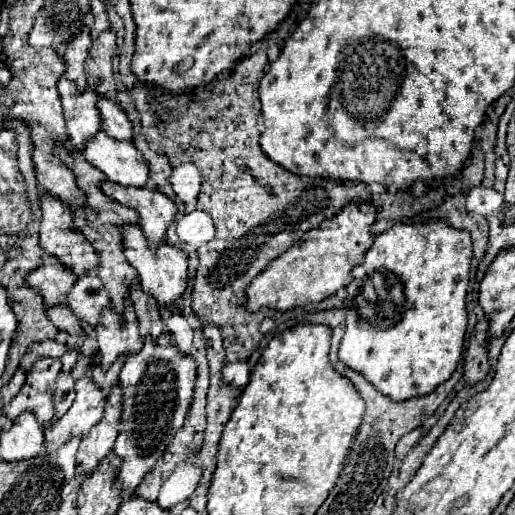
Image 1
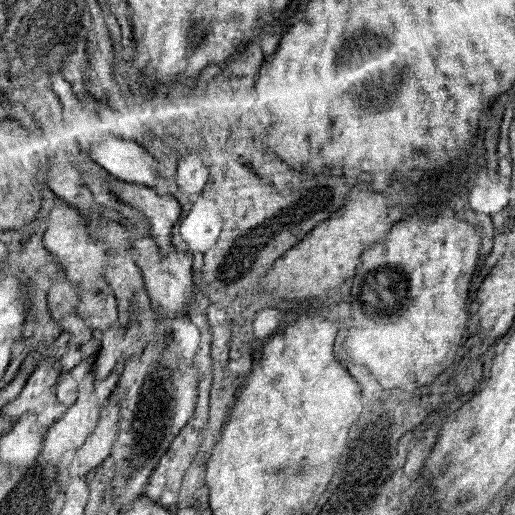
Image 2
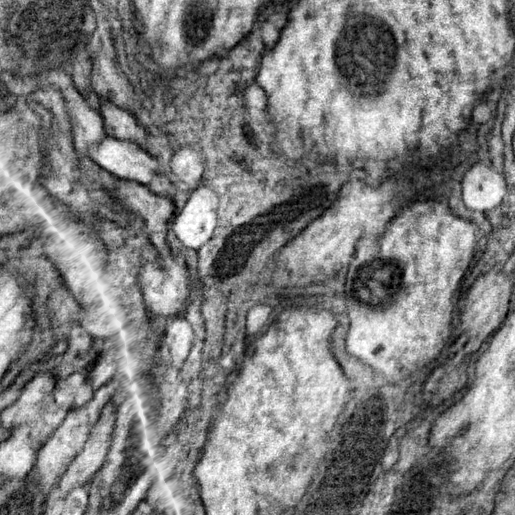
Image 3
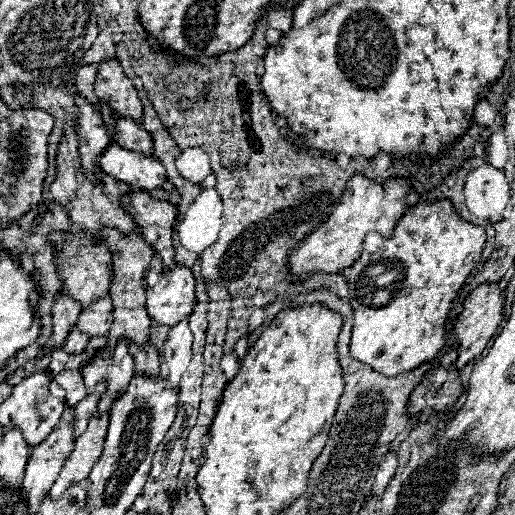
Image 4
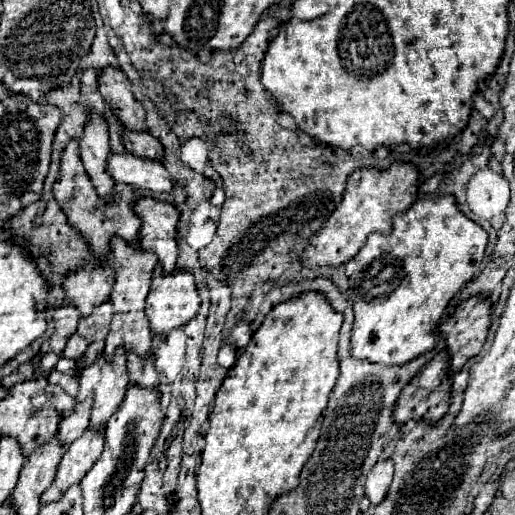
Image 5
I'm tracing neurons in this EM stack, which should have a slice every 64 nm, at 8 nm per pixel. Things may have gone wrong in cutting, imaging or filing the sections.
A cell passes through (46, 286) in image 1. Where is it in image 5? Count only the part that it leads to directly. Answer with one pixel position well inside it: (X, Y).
(66, 318)

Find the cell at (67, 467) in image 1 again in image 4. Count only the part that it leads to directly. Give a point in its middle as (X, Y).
(62, 514)

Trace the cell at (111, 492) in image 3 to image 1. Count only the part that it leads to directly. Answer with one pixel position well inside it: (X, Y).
(159, 383)

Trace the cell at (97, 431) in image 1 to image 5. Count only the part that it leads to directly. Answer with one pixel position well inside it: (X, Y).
(79, 457)

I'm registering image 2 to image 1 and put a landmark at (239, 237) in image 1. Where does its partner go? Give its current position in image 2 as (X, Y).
(243, 236)

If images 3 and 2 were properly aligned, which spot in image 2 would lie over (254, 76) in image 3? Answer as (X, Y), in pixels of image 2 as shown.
(254, 84)

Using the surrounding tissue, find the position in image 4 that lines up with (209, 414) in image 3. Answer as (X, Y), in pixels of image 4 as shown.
(212, 419)

